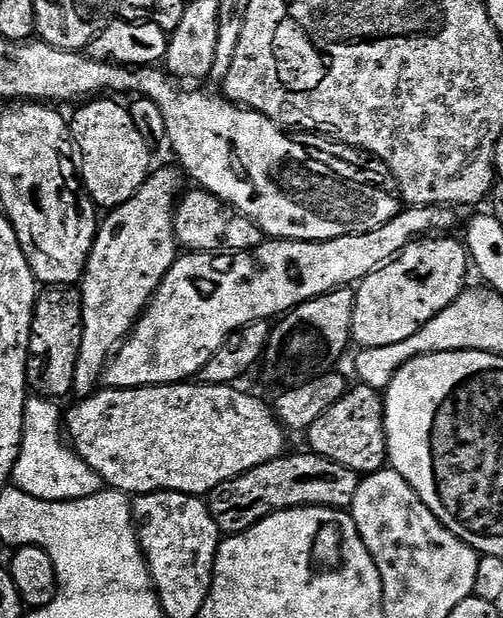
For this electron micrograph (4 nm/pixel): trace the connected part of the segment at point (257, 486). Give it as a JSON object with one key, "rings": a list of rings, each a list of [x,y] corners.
{"rings":[[[287,452],[282,458],[274,458],[272,462],[266,462],[241,476],[222,482],[219,487],[211,491],[206,503],[219,531],[230,536],[245,532],[270,514],[292,510],[298,506],[328,506],[334,510],[347,510],[353,504],[353,496],[357,496],[360,481],[361,475],[353,472],[353,468],[345,468],[345,464],[337,464],[331,458],[322,458],[319,454],[310,452],[304,454]]]}

